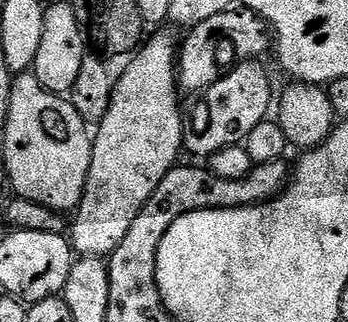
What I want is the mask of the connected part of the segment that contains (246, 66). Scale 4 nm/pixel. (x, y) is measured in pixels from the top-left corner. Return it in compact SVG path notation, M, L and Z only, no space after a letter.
M258 60L238 62L234 67L222 74L218 81L214 81L211 88L206 90L207 97L207 126L203 133L196 137L188 136L185 141L185 149L189 154L196 153L203 159L210 158L212 153L221 151L230 145L243 145L247 140L249 131L257 127L257 123L268 120L273 109L273 97L271 101L271 77L262 69Z

